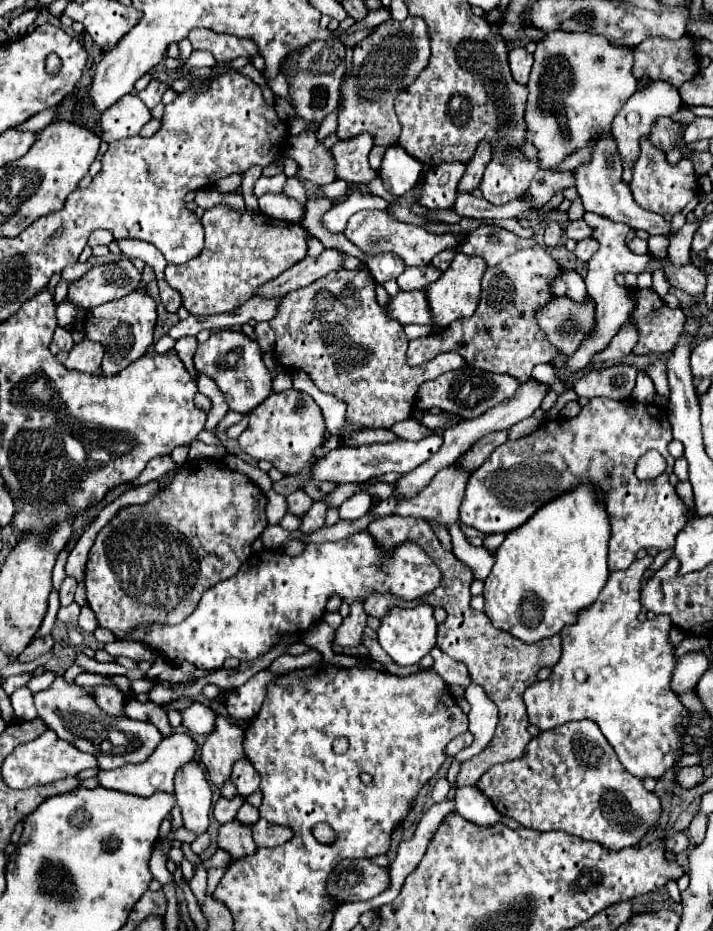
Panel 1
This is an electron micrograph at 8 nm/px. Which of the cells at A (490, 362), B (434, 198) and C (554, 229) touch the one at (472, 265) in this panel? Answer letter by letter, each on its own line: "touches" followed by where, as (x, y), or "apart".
A: touches (480, 285)
B: apart
C: apart

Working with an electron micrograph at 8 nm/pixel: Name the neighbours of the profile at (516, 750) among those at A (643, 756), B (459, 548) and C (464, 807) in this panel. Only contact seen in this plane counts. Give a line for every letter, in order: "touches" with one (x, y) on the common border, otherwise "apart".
A: touches (525, 704)
B: touches (464, 563)
C: touches (466, 785)

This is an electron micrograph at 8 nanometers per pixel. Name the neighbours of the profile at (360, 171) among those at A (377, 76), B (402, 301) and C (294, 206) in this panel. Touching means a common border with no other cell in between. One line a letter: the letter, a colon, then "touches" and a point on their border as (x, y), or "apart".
A: touches (359, 134)
B: apart
C: apart

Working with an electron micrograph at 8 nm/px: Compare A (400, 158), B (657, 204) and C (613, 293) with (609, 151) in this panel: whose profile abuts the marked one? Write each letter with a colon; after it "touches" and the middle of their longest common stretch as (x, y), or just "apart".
A: apart
B: touches (641, 206)
C: touches (609, 218)

